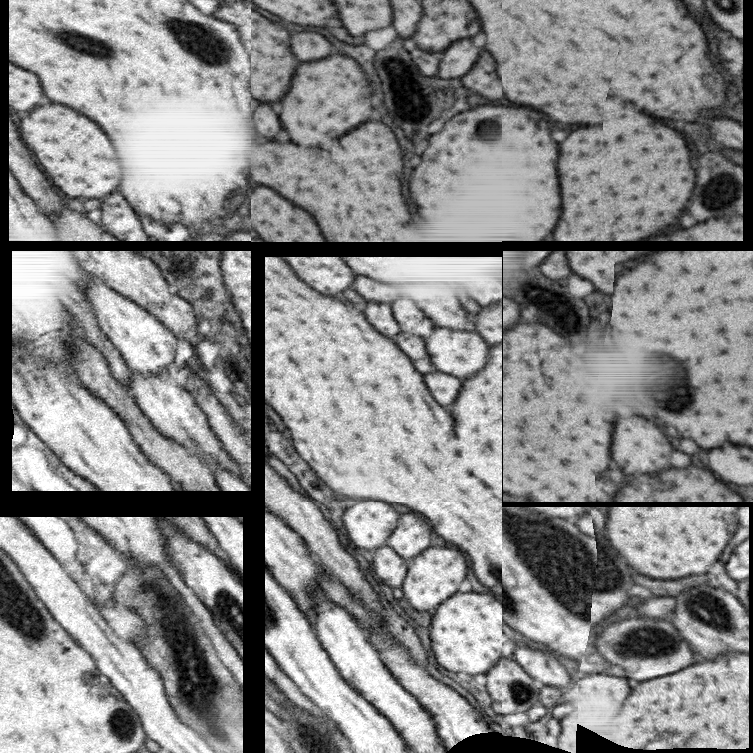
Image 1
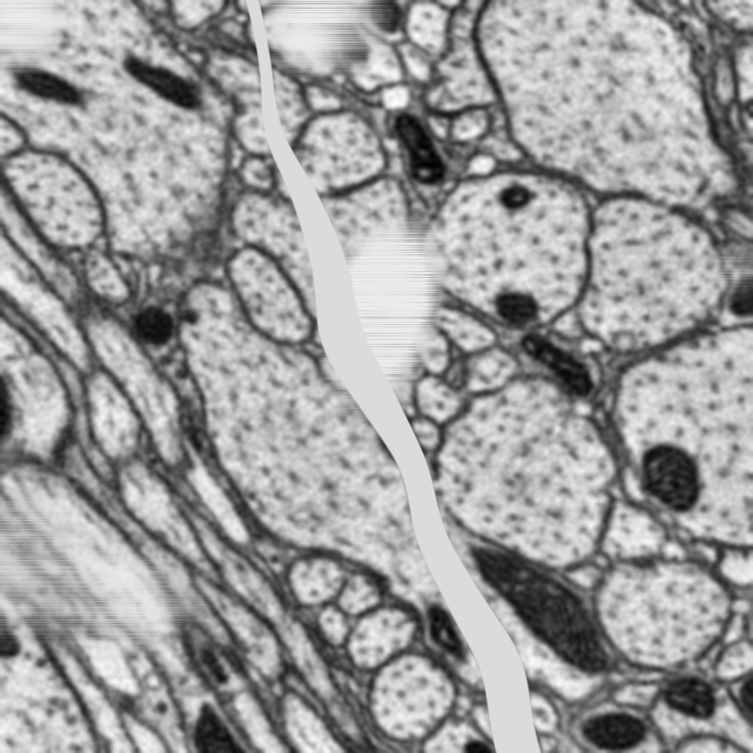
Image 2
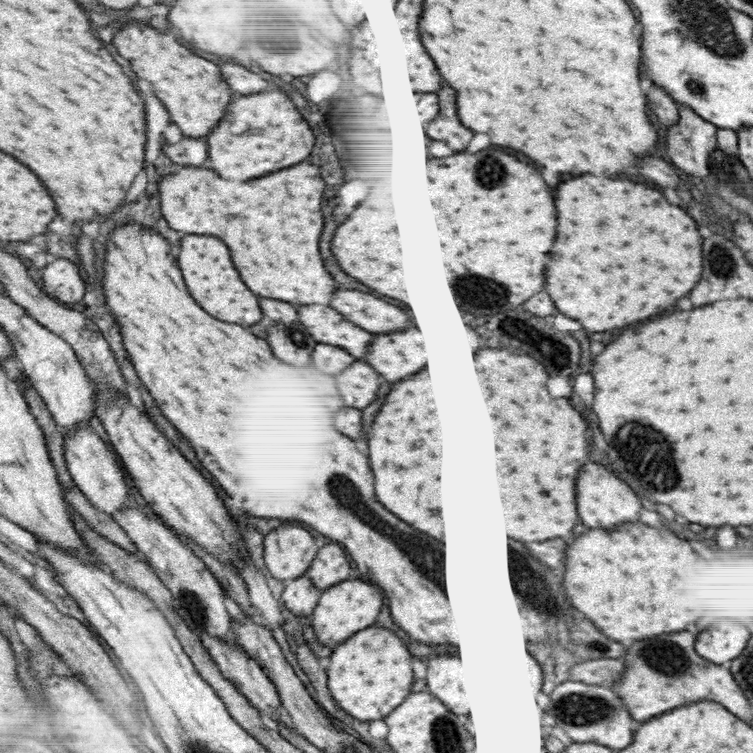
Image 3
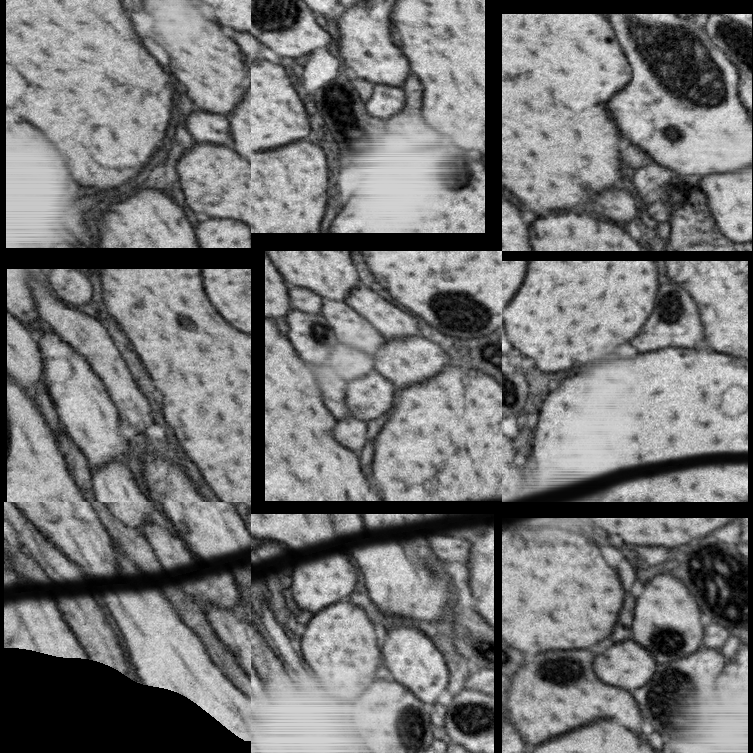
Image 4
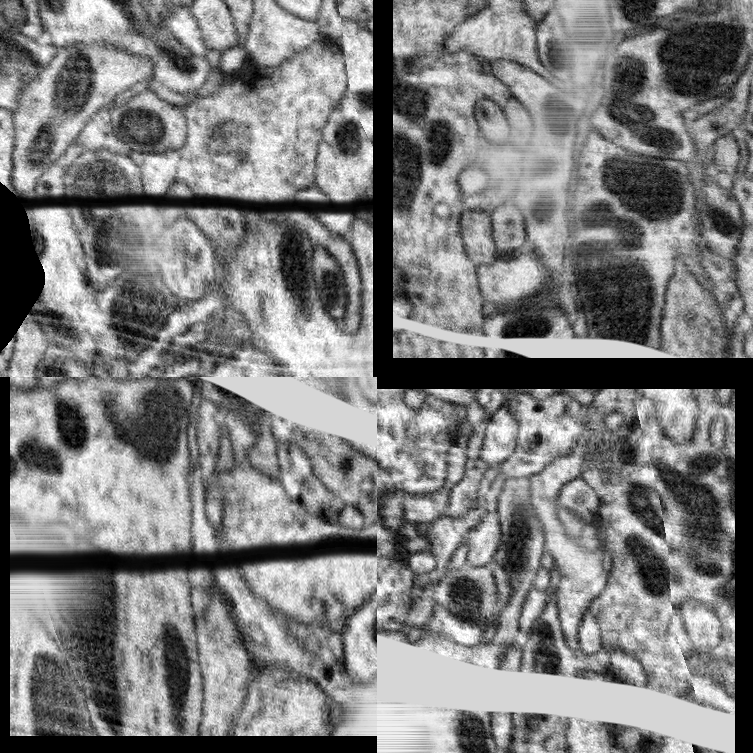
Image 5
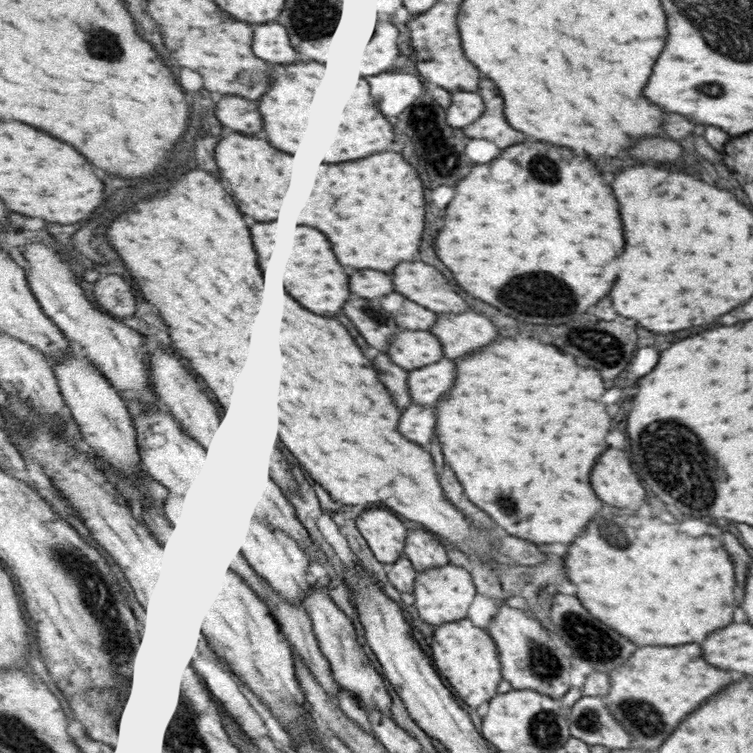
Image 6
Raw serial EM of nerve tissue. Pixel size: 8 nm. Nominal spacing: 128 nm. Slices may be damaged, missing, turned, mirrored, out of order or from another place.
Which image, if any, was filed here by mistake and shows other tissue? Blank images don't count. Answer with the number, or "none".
5

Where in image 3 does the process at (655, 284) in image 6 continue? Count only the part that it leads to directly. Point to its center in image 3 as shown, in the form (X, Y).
(629, 253)

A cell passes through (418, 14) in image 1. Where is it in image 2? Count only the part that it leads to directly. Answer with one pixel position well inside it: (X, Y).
(420, 64)

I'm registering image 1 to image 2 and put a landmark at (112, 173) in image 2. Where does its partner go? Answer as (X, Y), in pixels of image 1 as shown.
(120, 118)

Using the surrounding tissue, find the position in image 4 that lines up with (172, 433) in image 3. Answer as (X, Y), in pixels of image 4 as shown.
(185, 447)

